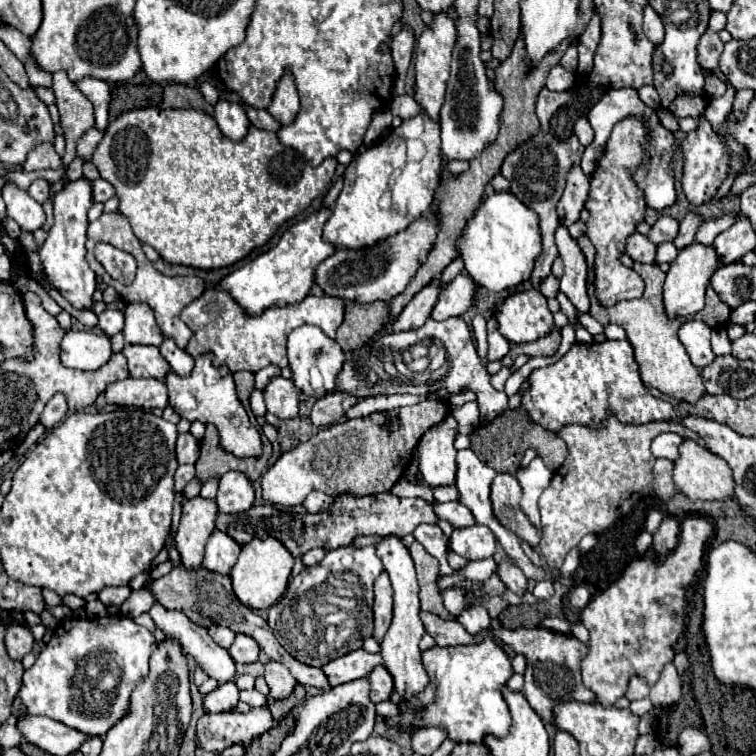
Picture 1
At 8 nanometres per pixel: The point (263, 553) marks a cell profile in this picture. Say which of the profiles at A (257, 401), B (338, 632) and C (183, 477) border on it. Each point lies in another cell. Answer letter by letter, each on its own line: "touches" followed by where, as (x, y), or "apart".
A: apart
B: touches (281, 596)
C: apart

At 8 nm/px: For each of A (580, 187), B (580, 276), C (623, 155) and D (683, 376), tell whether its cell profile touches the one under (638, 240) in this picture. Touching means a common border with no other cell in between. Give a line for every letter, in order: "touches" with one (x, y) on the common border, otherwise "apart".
A: apart
B: apart
C: touches (627, 240)
D: touches (645, 263)

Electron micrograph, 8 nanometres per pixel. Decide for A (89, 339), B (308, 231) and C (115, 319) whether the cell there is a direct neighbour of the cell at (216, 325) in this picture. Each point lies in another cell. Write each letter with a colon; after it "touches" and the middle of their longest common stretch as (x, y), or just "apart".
A: apart
B: touches (264, 309)
C: apart

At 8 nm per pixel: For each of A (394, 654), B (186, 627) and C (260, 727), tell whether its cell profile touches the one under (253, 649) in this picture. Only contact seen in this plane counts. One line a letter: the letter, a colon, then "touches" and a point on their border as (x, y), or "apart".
A: apart
B: touches (231, 656)
C: apart

